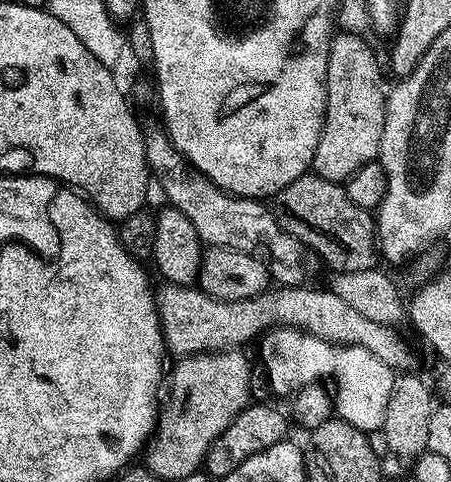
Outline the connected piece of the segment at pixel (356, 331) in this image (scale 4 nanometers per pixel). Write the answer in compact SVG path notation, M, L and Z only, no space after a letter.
M167 284L164 287L157 294L159 323L163 325L166 349L170 353L172 350L175 356L227 352L232 349L230 346L239 346L250 338L258 339L268 328L298 327L314 338L337 346L365 348L393 371L407 372L414 367L411 365L415 362L415 354L410 344L398 334L400 331L396 327L377 324L361 316L361 312L349 308L349 304L345 304L345 300L341 300L341 296L334 294L330 288L310 290L307 284L279 286L252 298L226 302L209 296L195 286Z

